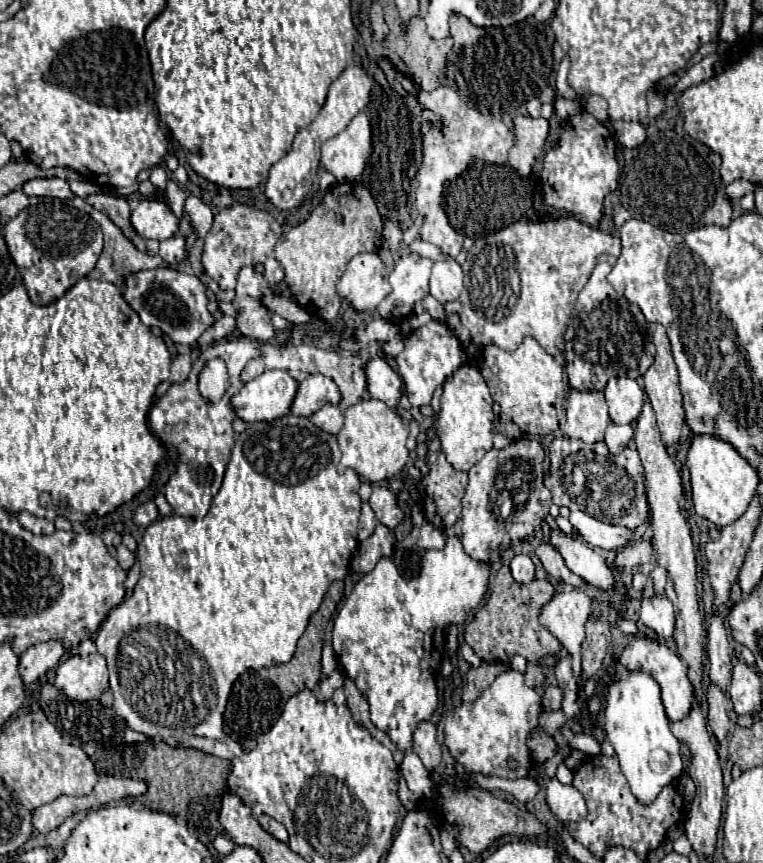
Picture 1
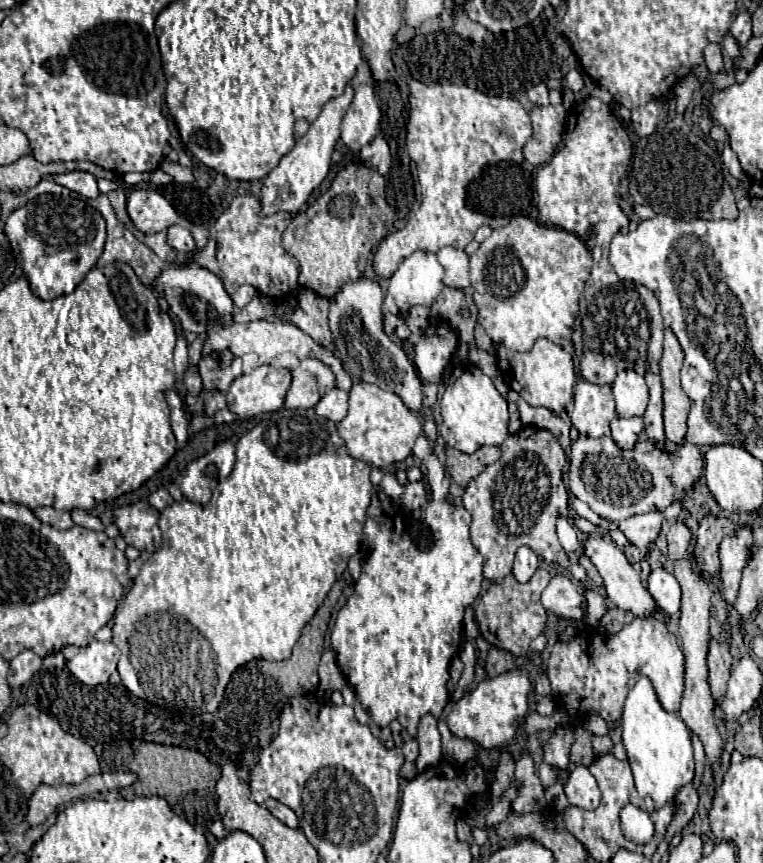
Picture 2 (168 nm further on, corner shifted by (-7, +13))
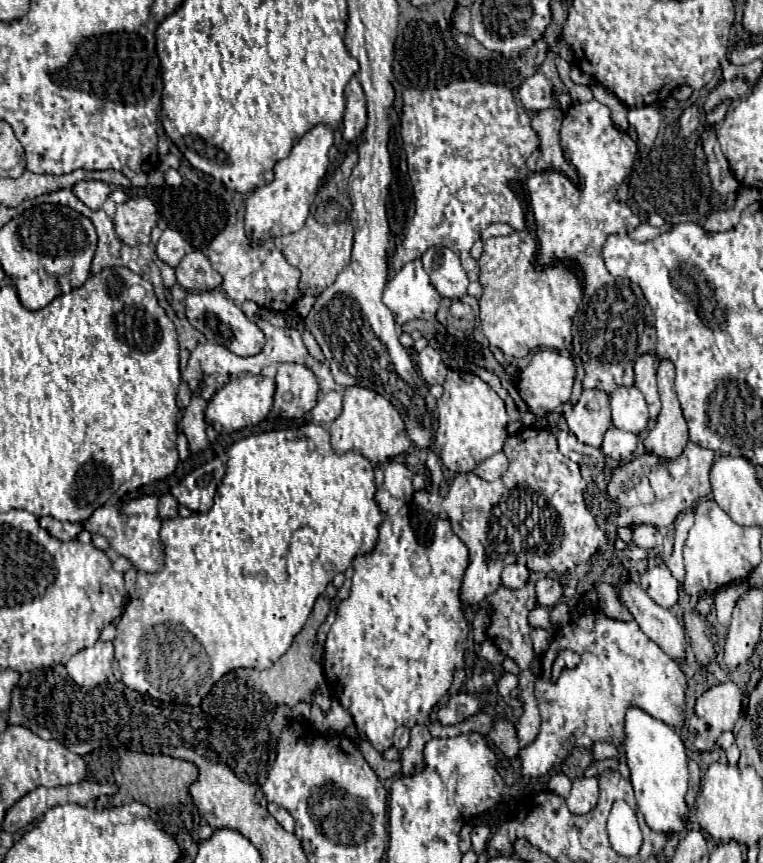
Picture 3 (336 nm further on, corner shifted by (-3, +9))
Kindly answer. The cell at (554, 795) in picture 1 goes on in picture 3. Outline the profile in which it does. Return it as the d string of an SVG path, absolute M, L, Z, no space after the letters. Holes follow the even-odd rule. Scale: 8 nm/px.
M576 778L566 798L570 812L586 814L596 806L596 802L598 802L598 780L596 778Z

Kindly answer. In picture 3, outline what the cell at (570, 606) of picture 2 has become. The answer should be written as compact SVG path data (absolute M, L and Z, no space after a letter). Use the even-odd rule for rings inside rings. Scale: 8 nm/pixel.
M542 578L536 582L536 598L540 606L554 608L562 600L562 584L552 578Z

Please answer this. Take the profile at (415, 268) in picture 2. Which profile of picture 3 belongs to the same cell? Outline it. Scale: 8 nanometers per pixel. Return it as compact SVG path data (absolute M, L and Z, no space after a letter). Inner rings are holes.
M422 260L404 264L386 284L382 296L382 302L394 314L396 324L404 324L414 318L434 320L440 300L442 296L422 268Z

